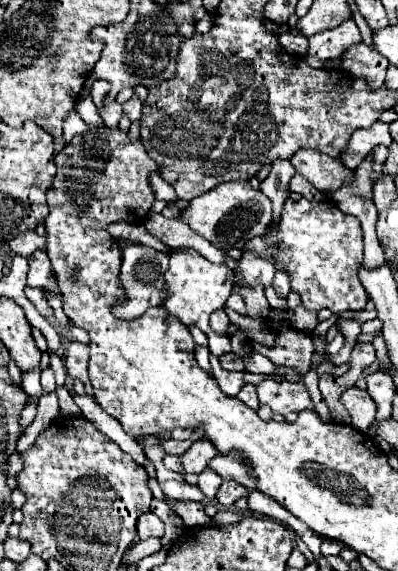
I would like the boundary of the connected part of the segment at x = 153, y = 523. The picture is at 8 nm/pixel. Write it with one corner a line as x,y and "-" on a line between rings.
152,512
142,514
138,518
138,526
136,528
138,528
138,536
142,540
146,540
150,536
156,536
156,538
162,538
164,536
164,522
156,514
152,514

